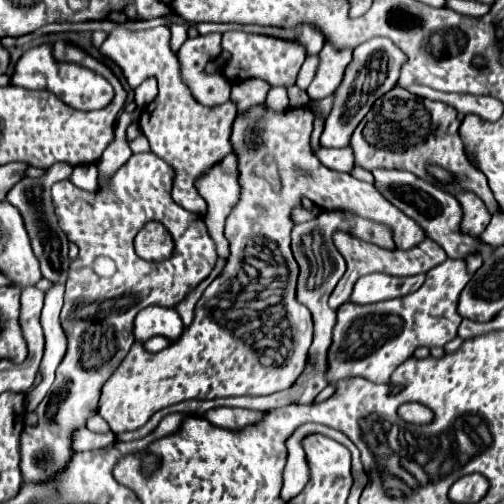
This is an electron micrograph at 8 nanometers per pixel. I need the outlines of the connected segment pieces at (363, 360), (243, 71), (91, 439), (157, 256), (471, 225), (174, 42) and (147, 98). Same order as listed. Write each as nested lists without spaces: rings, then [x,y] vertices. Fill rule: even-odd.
[[[446,260],[436,268],[426,272],[426,282],[420,290],[396,298],[384,300],[380,304],[342,304],[338,322],[334,328],[334,342],[328,354],[328,378],[338,382],[346,376],[362,376],[370,382],[386,384],[390,374],[398,364],[408,360],[418,346],[444,346],[456,336],[456,330],[462,322],[458,314],[458,296],[468,284],[470,274],[466,270],[466,260]]]
[[[236,30],[226,32],[222,36],[222,50],[232,54],[232,58],[222,70],[222,74],[230,82],[240,82],[246,78],[262,78],[272,86],[284,86],[284,88],[294,86],[298,70],[306,58],[306,50],[298,42],[280,40],[272,36],[260,36],[260,34],[248,34],[248,32],[236,32]]]
[[[78,428],[76,436],[72,436],[72,450],[74,452],[84,452],[84,450],[94,450],[94,448],[104,448],[116,440],[114,432],[106,434],[94,434],[86,428]]]
[[[150,222],[146,224],[136,240],[134,240],[134,246],[136,246],[136,254],[144,260],[154,260],[154,262],[160,262],[160,260],[166,260],[168,254],[174,250],[174,242],[172,242],[172,236],[166,232],[166,228],[158,222]]]
[[[460,192],[456,194],[456,200],[462,206],[462,232],[464,234],[472,234],[472,236],[480,236],[486,226],[490,224],[490,214],[488,208],[484,206],[484,202],[474,194],[474,192]]]
[[[172,24],[170,30],[172,30],[172,40],[170,40],[170,46],[174,52],[178,52],[178,48],[186,42],[188,38],[188,28],[190,24]]]
[[[146,80],[142,82],[136,90],[134,90],[134,102],[136,106],[142,110],[148,102],[152,102],[156,98],[156,80]]]

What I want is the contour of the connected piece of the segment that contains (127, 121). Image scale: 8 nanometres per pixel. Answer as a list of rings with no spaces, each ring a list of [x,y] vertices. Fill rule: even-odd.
[[[136,108],[132,112],[123,111],[119,116],[114,140],[108,144],[108,148],[104,150],[104,154],[98,162],[98,174],[100,176],[110,178],[132,156],[132,150],[130,150],[128,140],[126,140],[126,130],[133,121],[139,119],[140,113],[140,110]]]

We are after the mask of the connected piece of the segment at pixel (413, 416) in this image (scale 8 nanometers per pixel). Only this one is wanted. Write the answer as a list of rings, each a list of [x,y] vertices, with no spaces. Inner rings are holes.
[[[417,402],[403,404],[399,407],[398,414],[404,421],[417,425],[429,424],[434,418],[429,408]]]

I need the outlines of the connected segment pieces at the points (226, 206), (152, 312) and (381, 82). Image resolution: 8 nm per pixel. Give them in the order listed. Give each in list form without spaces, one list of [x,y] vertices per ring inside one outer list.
[[[228,154],[220,164],[214,164],[196,180],[196,190],[208,204],[208,212],[204,216],[204,222],[208,226],[208,232],[212,240],[218,246],[220,258],[230,256],[230,246],[224,238],[224,220],[230,214],[230,208],[240,198],[240,184],[238,184],[238,166],[236,156]]]
[[[148,306],[146,310],[140,310],[134,320],[134,338],[140,344],[154,336],[164,336],[174,342],[182,334],[182,330],[184,324],[174,308]]]
[[[380,36],[360,44],[354,50],[354,58],[344,72],[344,80],[342,80],[340,88],[336,90],[334,108],[332,108],[332,112],[326,120],[324,132],[320,136],[320,146],[324,146],[324,148],[344,148],[344,146],[350,144],[350,136],[352,136],[354,128],[368,114],[372,104],[396,86],[404,60],[406,60],[404,52],[400,48],[396,48],[392,40],[380,38]]]

